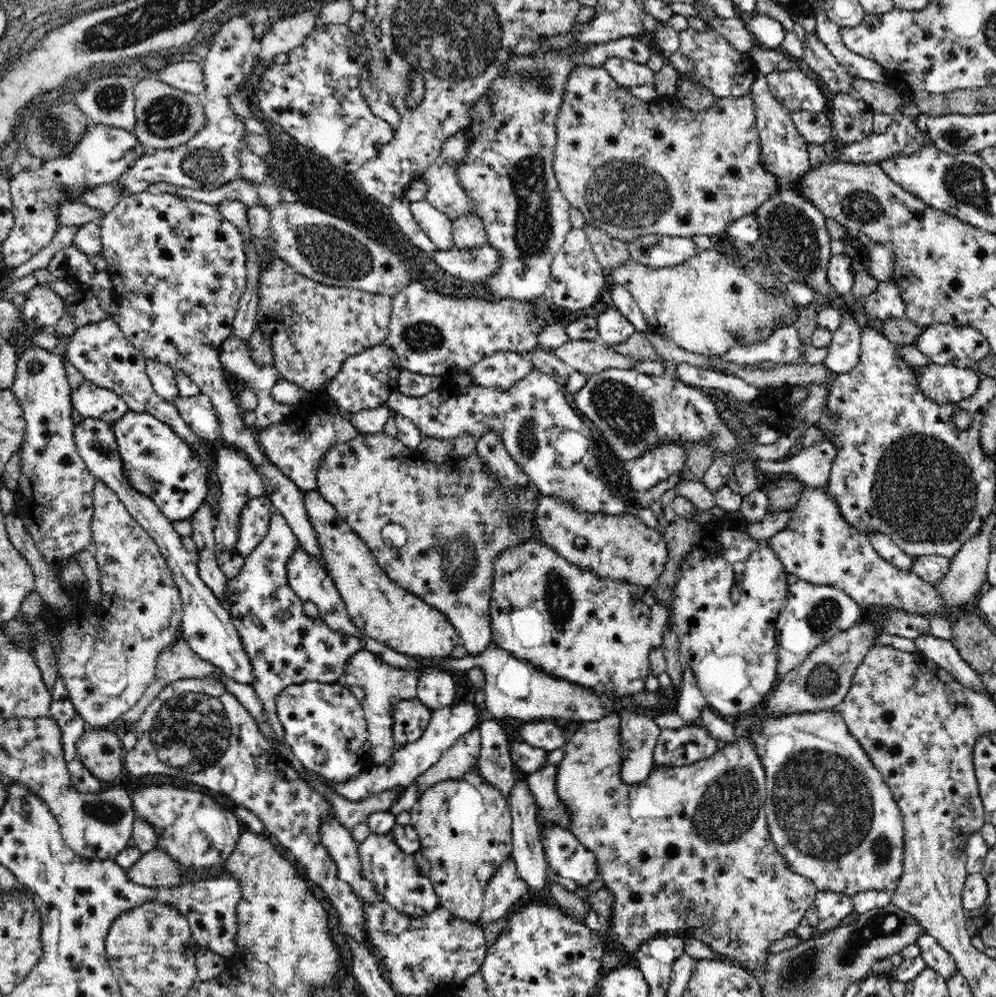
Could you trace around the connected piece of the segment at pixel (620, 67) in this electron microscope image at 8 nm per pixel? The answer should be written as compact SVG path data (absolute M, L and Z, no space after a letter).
M608 58L602 66L620 86L628 90L634 86L654 84L654 72L646 64L638 64L634 60L622 60L622 58Z

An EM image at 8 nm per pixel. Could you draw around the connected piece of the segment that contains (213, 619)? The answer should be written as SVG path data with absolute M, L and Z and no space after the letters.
M82 418L74 428L74 440L76 440L76 448L78 448L80 458L86 462L88 472L98 482L104 482L108 488L112 488L112 492L118 494L124 508L156 540L156 544L160 546L168 566L172 568L174 582L180 588L182 606L184 606L180 636L188 642L192 652L196 652L202 660L206 660L206 662L214 664L216 668L220 668L224 678L234 680L236 684L242 684L242 686L254 686L252 684L254 670L252 670L252 664L250 664L250 654L246 652L246 648L242 644L242 638L240 638L240 632L236 630L236 626L232 622L232 614L226 608L222 608L216 594L200 578L196 558L194 558L194 554L190 554L190 550L186 550L186 546L182 546L182 536L174 528L174 522L164 516L164 512L158 508L158 504L152 498L140 494L138 490L134 490L130 486L130 482L124 474L124 462L122 462L118 444L116 444L112 424L106 424L104 420L98 420L98 418Z

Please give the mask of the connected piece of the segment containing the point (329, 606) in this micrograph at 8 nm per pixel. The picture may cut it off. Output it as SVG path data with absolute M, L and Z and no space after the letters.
M298 548L298 550L290 556L290 560L288 560L288 564L286 564L286 578L288 578L290 588L292 588L304 602L314 602L314 604L318 606L320 618L322 618L322 622L324 622L330 630L342 632L342 634L348 636L348 638L358 638L362 644L366 642L366 638L368 638L366 632L362 632L362 630L350 620L350 614L346 612L346 604L344 604L342 594L338 592L334 580L328 576L326 568L322 568L322 564L320 564L312 554L308 554L304 548Z

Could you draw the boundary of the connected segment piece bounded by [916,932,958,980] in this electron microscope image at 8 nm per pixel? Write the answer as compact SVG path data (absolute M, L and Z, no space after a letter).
M924 932L922 936L918 936L916 944L920 948L920 958L926 960L926 966L932 968L932 970L936 970L938 974L946 976L946 980L958 970L956 962L948 954L948 950L942 948L934 936L930 936L930 934Z

